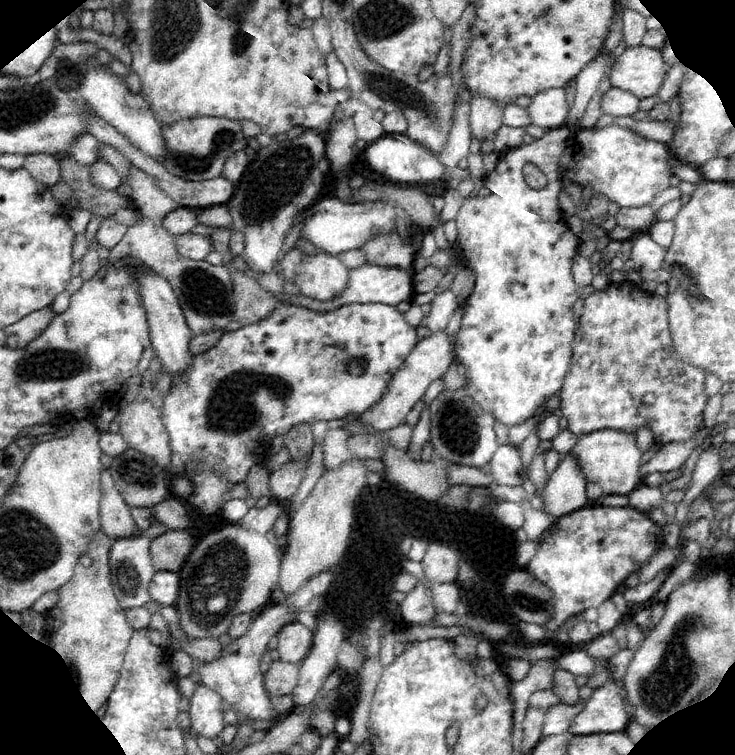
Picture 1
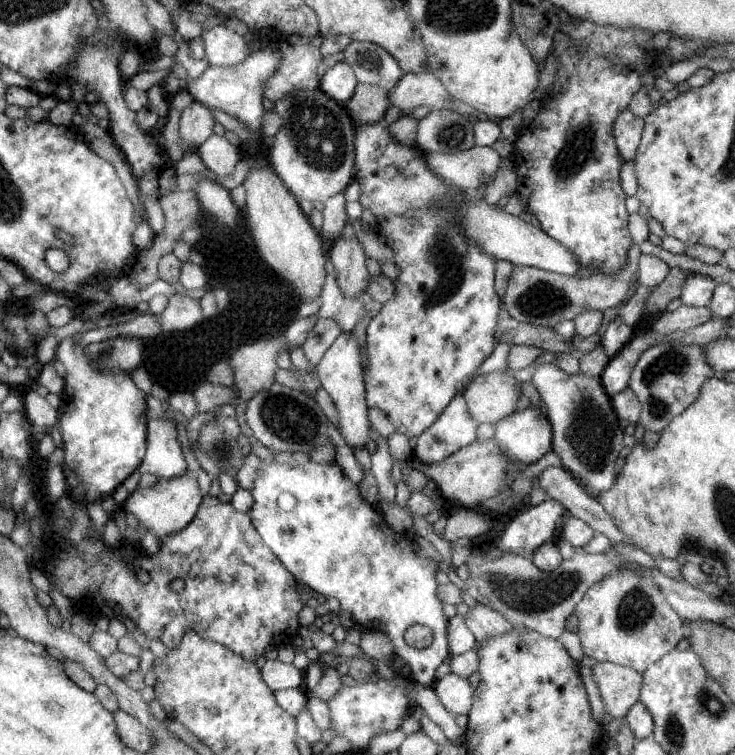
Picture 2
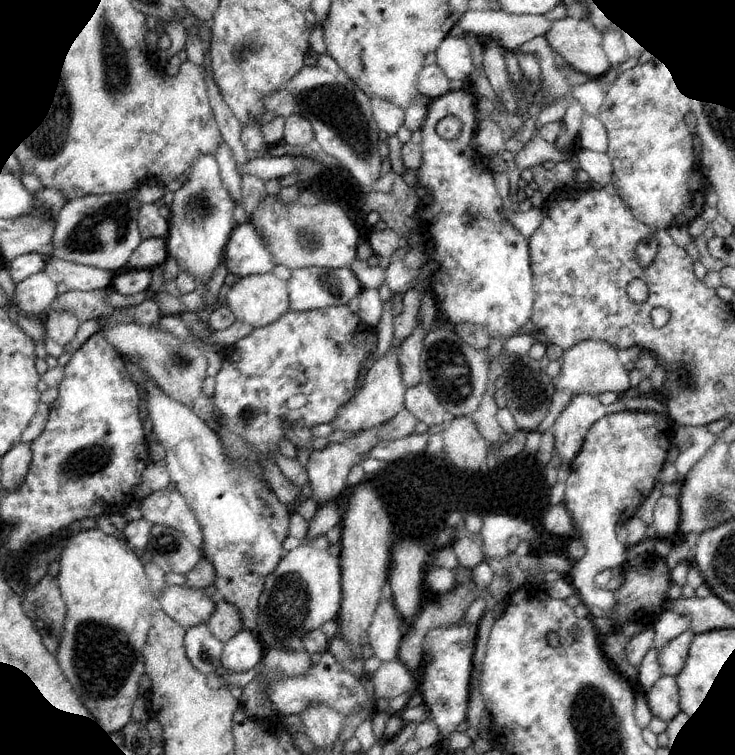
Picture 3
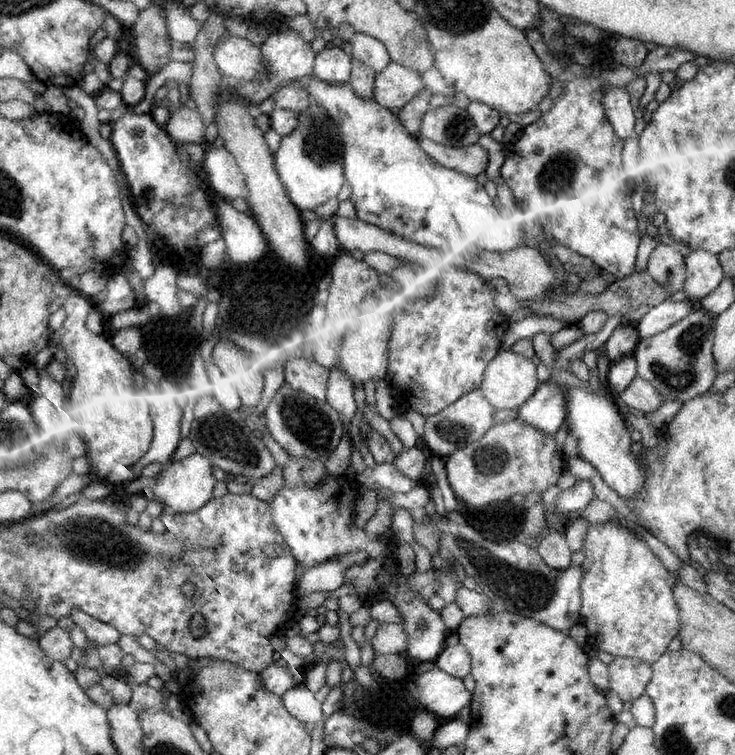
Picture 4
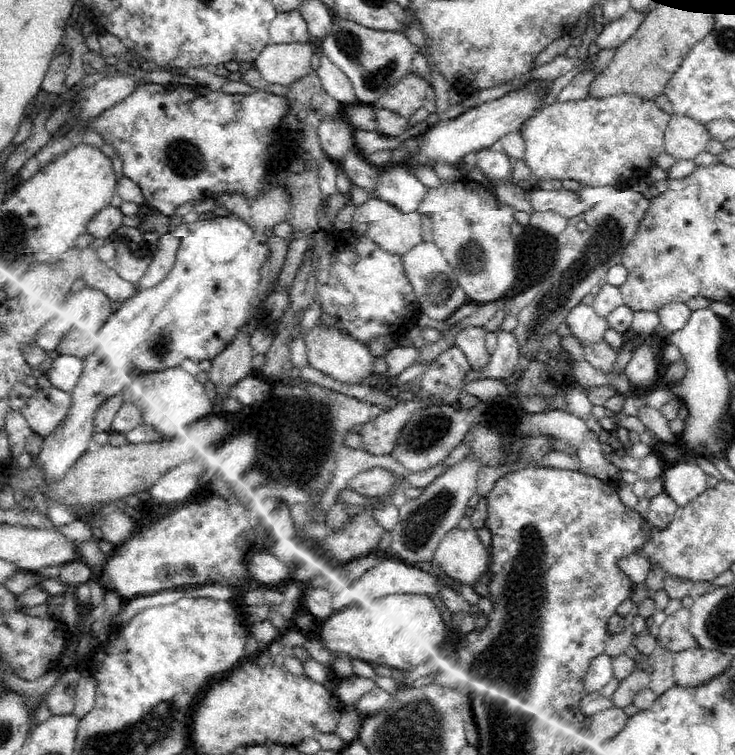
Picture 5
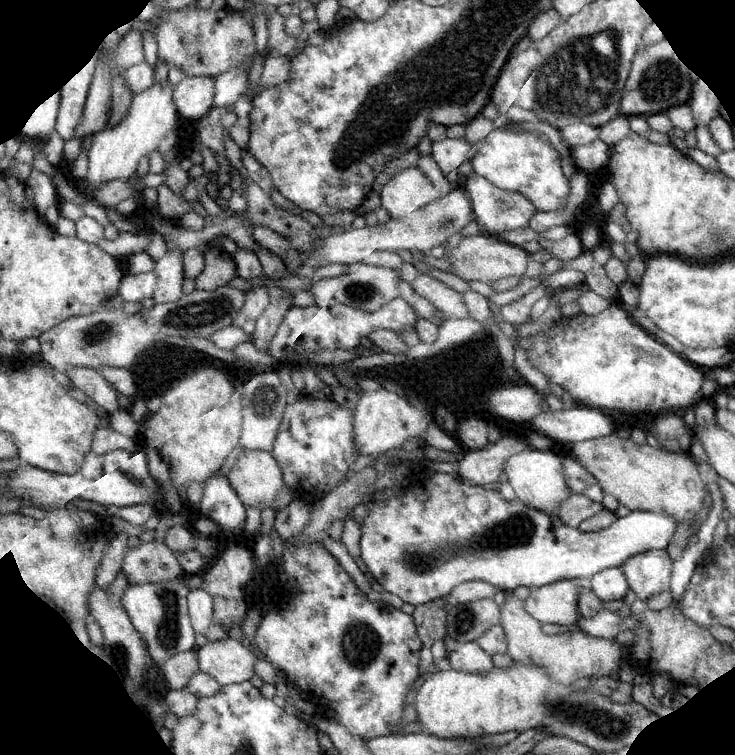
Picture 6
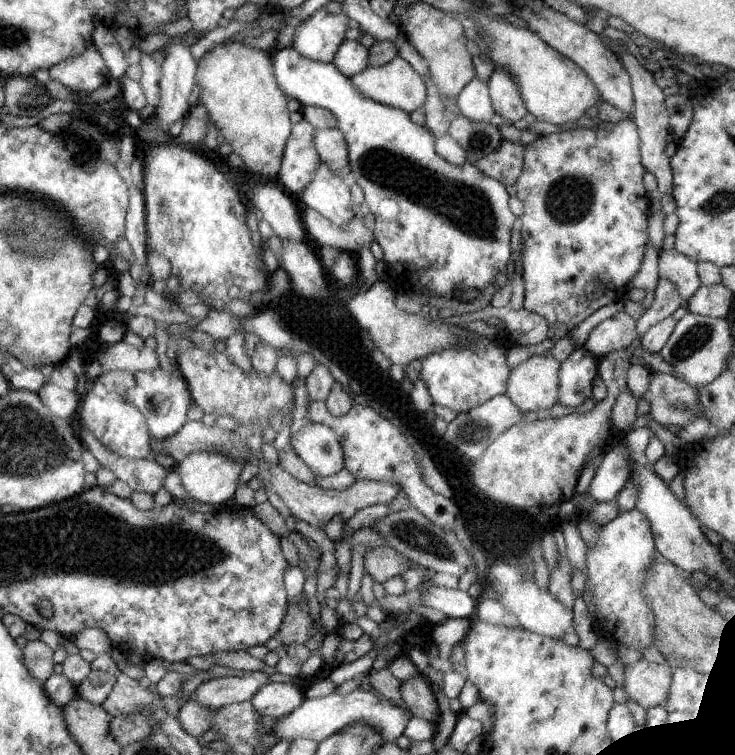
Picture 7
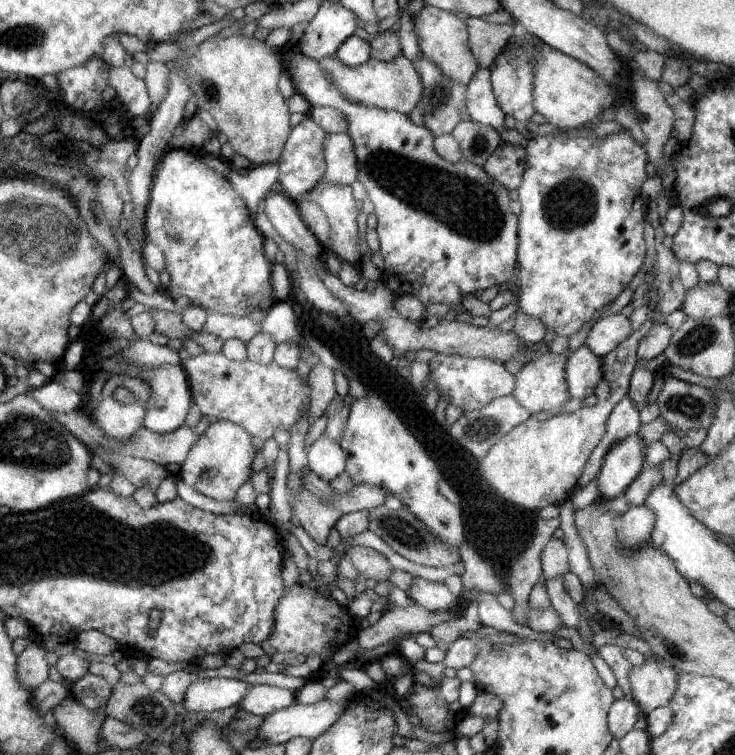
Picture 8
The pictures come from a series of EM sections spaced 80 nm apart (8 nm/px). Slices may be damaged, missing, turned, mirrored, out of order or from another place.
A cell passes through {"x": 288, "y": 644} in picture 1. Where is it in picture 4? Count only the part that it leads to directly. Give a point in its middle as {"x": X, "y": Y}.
{"x": 226, "y": 177}

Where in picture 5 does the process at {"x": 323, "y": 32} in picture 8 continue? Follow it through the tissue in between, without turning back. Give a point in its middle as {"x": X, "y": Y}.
{"x": 45, "y": 408}

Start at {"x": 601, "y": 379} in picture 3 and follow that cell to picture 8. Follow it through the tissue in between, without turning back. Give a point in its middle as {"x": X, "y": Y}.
{"x": 216, "y": 468}

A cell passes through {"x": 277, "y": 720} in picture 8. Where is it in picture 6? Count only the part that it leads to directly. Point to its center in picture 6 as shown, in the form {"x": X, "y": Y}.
{"x": 114, "y": 153}

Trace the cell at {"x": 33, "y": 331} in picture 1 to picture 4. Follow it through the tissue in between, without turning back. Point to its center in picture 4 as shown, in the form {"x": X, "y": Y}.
{"x": 620, "y": 110}

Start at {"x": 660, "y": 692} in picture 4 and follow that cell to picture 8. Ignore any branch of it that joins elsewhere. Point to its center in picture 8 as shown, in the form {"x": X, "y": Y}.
{"x": 723, "y": 745}

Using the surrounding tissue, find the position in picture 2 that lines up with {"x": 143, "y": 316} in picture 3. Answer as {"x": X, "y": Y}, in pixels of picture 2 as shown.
{"x": 593, "y": 320}

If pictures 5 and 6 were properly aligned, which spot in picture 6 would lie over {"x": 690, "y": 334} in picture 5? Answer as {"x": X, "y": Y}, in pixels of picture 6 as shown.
{"x": 91, "y": 210}

